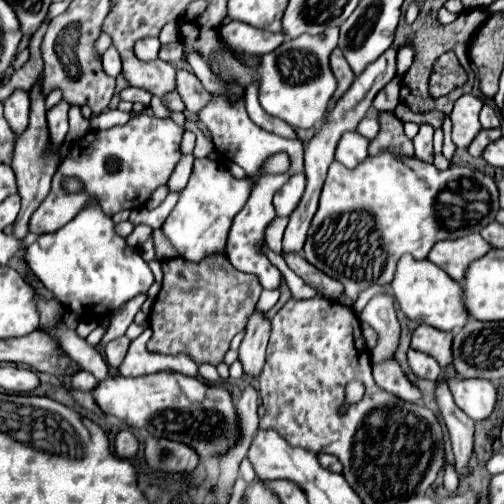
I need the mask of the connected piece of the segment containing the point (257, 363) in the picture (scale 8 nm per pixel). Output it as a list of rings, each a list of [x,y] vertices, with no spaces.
[[[254,312],[248,320],[246,336],[244,336],[238,352],[240,352],[240,362],[244,368],[244,374],[248,374],[250,378],[258,378],[264,368],[266,344],[268,344],[268,336],[270,336],[268,324],[270,322],[264,318],[264,314],[258,314],[258,312]]]

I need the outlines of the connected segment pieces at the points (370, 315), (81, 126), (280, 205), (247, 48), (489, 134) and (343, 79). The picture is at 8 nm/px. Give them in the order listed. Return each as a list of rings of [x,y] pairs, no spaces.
[[[382,292],[376,294],[366,308],[362,310],[362,314],[358,316],[362,322],[372,324],[372,328],[378,332],[380,340],[378,346],[370,352],[372,354],[372,362],[378,364],[386,358],[392,358],[396,348],[398,348],[398,336],[400,336],[400,324],[396,320],[396,312],[394,312],[394,298],[390,292]]]
[[[70,108],[68,118],[70,118],[68,142],[76,142],[76,140],[80,140],[80,136],[86,136],[86,132],[90,130],[90,120],[82,118],[82,114],[80,114],[78,108]]]
[[[298,172],[294,176],[290,176],[290,180],[276,192],[274,196],[274,208],[278,216],[290,216],[294,212],[294,208],[298,206],[302,194],[306,188],[306,174]]]
[[[230,22],[230,24],[222,26],[220,32],[222,32],[224,42],[234,52],[244,52],[244,54],[254,54],[254,56],[268,54],[284,42],[282,34],[258,30],[258,28],[252,28],[248,24],[242,24],[242,22]]]
[[[482,129],[478,132],[478,136],[472,140],[468,152],[470,152],[472,156],[480,156],[480,154],[484,152],[484,148],[486,148],[490,142],[498,140],[500,136],[502,136],[500,129]]]
[[[336,48],[336,50],[332,52],[332,70],[336,72],[338,90],[336,90],[336,96],[334,96],[334,100],[332,100],[330,106],[334,106],[334,102],[336,102],[336,100],[350,88],[350,84],[352,84],[352,80],[354,80],[354,72],[352,72],[350,64],[346,62],[344,54],[340,52],[340,48]]]

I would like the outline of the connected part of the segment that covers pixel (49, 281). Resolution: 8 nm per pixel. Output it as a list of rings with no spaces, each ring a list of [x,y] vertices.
[[[96,204],[84,208],[84,212],[60,230],[38,236],[38,240],[26,248],[24,258],[60,304],[88,320],[114,312],[120,304],[132,300],[132,296],[146,292],[154,282],[154,274],[140,252],[130,248],[126,240],[116,234],[112,218],[104,216]]]

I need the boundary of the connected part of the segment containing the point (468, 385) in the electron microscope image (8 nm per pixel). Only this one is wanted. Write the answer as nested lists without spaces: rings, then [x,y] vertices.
[[[448,380],[450,392],[458,408],[462,408],[472,420],[484,420],[492,414],[496,404],[496,386],[488,380]]]

